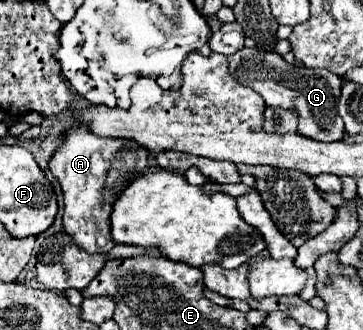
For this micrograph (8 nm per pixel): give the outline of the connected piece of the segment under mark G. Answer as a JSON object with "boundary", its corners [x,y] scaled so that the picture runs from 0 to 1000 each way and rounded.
{"boundary":[[[669,145],[631,170],[631,224],[653,236],[669,261],[697,267],[725,291],[736,321],[813,327],[824,339],[824,406],[884,424],[923,430],[945,412],[945,364],[934,352],[928,315],[939,291],[945,242],[906,212],[857,212],[840,200],[791,194],[769,164],[725,158],[708,145]]]}

